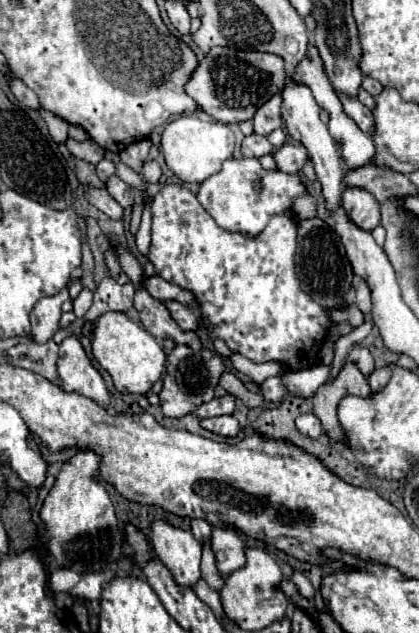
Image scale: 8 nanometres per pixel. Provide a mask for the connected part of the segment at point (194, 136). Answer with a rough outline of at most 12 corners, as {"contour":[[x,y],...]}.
{"contour":[[201,110],[161,134],[167,166],[183,180],[215,176],[244,139]]}

